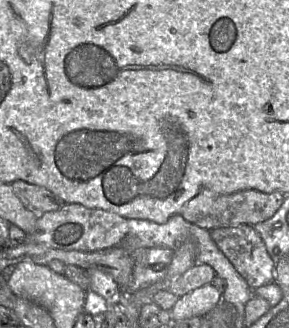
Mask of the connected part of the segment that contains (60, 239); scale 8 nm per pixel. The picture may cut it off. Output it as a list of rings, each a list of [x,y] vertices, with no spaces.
[[[65,203],[61,209],[47,212],[39,218],[35,232],[28,234],[24,243],[44,244],[61,250],[93,252],[118,246],[128,231],[128,220],[116,213]]]

